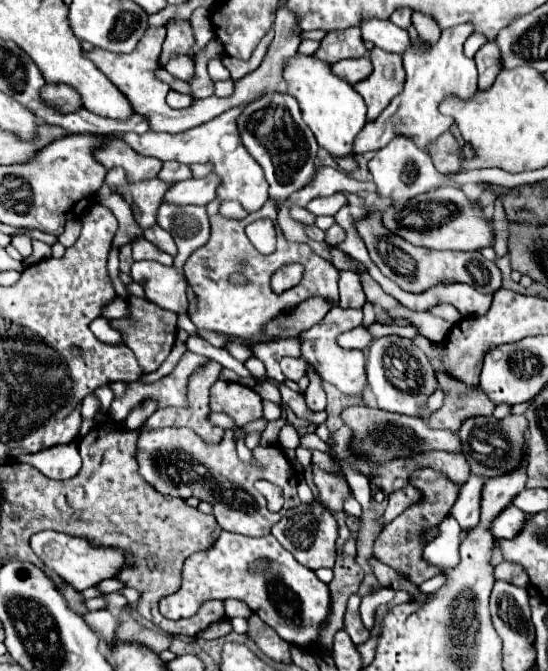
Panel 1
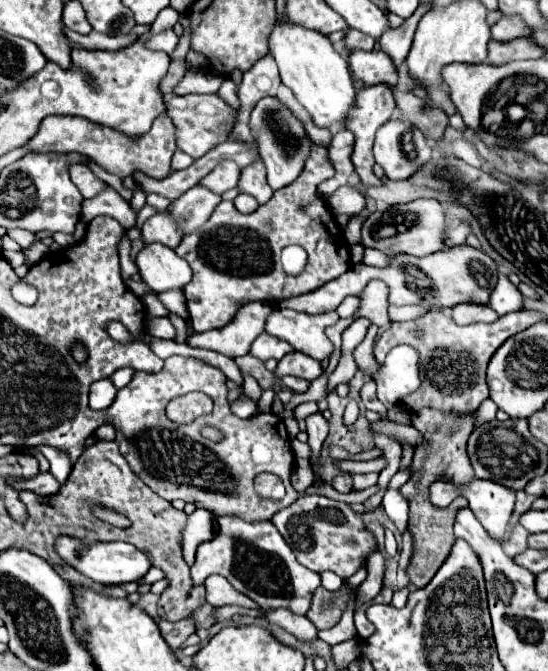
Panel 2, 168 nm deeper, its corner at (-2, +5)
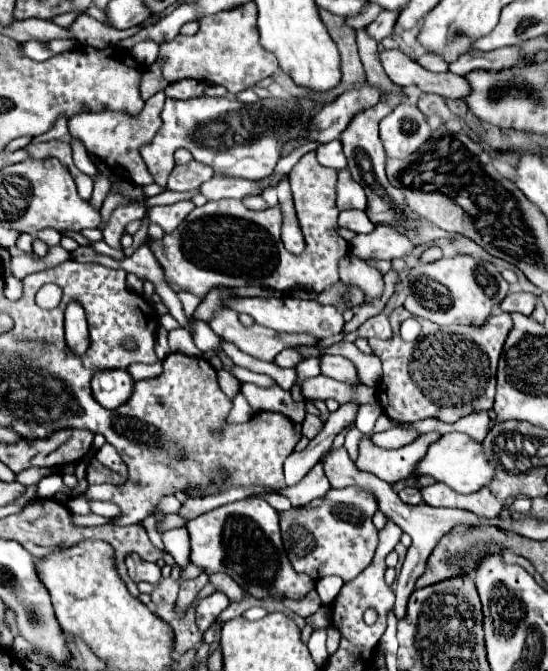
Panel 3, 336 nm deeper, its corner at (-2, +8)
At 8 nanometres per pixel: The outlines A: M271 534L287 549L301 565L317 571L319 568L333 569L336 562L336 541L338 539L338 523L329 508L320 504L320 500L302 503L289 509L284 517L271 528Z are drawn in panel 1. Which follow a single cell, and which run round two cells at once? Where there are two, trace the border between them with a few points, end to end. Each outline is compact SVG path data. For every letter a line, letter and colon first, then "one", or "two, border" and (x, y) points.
A: one

